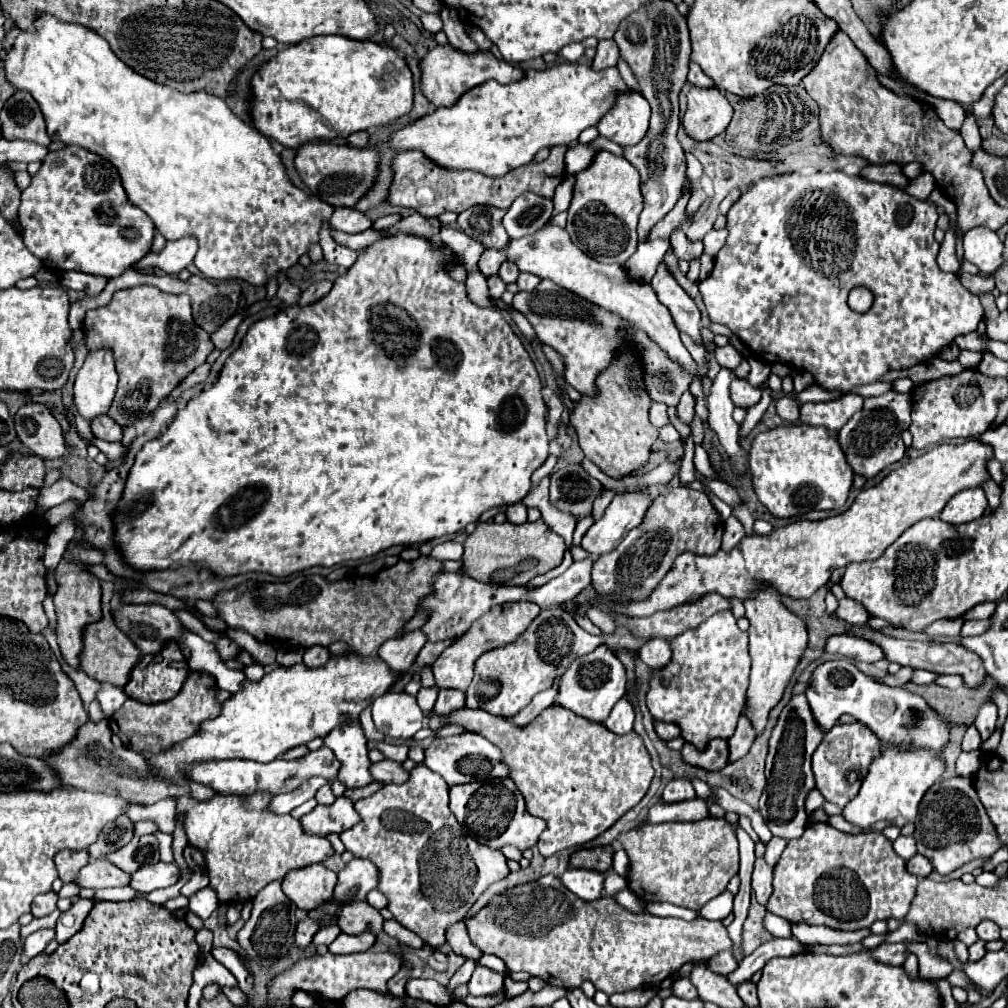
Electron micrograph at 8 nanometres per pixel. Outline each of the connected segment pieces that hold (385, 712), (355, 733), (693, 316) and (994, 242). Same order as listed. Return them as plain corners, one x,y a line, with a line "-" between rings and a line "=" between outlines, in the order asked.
386,691
372,703
374,725
392,739
410,739
424,727
424,713
414,695
=
358,719
352,723
348,721
342,727
338,725
324,737
324,745
330,747
342,763
338,779
344,781
346,787
364,787
372,783
366,741
368,739
364,737
364,729
=
660,265
654,279
650,281
654,291
658,293
660,303
664,303
676,323
676,327
690,335
694,343
704,345
700,335
700,311
696,303
686,295
686,291
676,283
676,279
668,273
666,265
=
974,227
964,235
964,259
986,275
1002,265
1002,249
1002,241
988,227

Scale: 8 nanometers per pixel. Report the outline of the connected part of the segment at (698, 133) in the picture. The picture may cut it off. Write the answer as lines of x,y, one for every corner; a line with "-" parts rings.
692,87
688,91
688,111
684,115
686,133
706,141
722,133
732,119
732,105
718,87

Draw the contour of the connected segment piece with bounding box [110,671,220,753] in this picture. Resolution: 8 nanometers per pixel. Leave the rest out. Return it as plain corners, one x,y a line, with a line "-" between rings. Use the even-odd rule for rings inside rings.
194,671
186,679
180,693
170,701
146,705
136,699
128,699
110,719
110,727
122,739
122,743
126,747
130,747
138,753
140,751
160,751
162,747
170,747
170,743
178,743
178,739
190,737
194,733
194,729
198,729
198,723
202,719
212,719
214,715
218,715
220,703
216,703
214,695
216,695
214,677

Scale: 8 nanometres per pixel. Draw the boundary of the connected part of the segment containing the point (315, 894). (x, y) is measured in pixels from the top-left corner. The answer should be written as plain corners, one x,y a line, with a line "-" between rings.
316,863
302,869
292,869
282,881
282,891
290,901
304,911
314,909
320,899
330,899
330,891
336,885
336,873

